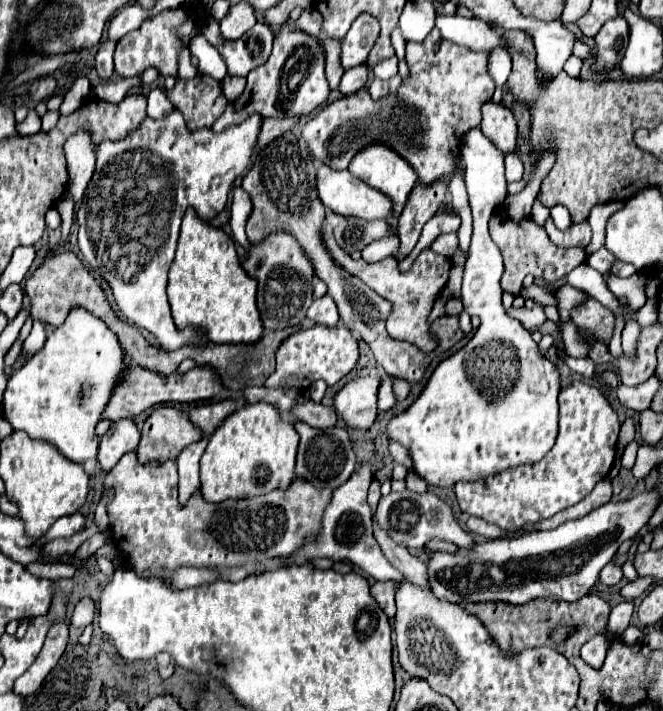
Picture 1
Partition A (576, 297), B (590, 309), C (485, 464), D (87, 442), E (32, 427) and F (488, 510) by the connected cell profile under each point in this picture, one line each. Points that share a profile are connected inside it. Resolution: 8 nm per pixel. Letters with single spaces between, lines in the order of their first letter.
A
B
C
D E
F

